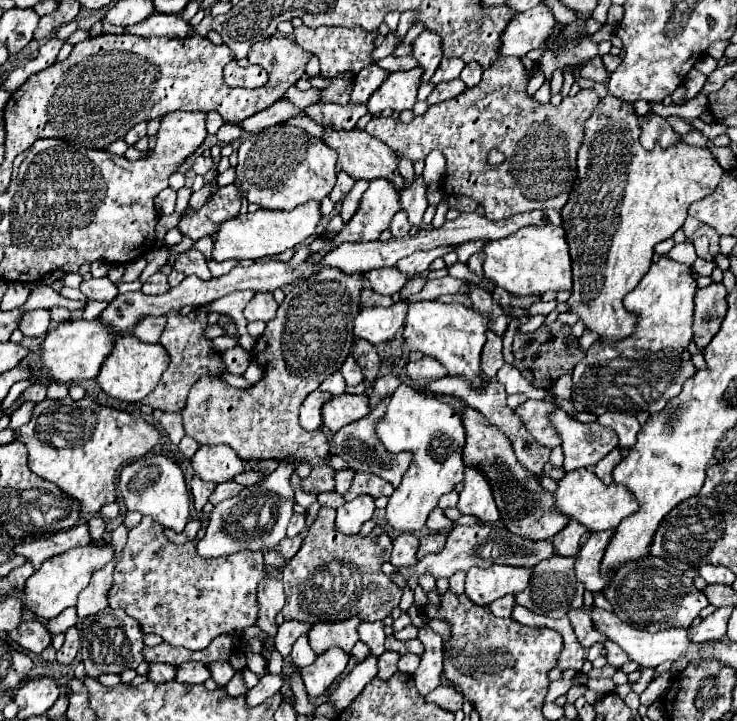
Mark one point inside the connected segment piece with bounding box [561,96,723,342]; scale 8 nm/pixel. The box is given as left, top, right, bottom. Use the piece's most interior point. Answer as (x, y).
(626, 199)

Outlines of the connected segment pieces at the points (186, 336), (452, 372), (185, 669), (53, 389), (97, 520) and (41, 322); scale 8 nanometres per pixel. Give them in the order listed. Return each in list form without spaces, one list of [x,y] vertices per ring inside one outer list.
[[[177,310],[173,314],[167,314],[167,326],[165,326],[165,332],[161,334],[159,342],[165,346],[171,362],[169,362],[169,368],[163,372],[157,388],[145,398],[145,404],[149,404],[151,408],[159,408],[159,410],[165,410],[165,412],[181,410],[185,406],[187,392],[197,378],[201,378],[203,374],[219,376],[225,370],[223,362],[219,360],[219,354],[215,352],[211,342],[203,336],[203,330],[207,326],[205,314],[207,314],[205,310],[197,312],[195,322],[191,322],[187,316],[181,316]]]
[[[439,300],[431,302],[411,302],[407,320],[403,326],[403,340],[409,350],[419,350],[425,356],[435,358],[449,376],[463,376],[473,388],[481,390],[485,384],[481,378],[481,348],[485,344],[487,318],[475,310],[469,310],[461,304],[441,304]]]
[[[185,662],[177,666],[177,680],[185,684],[203,684],[205,680],[211,678],[211,672],[207,664],[203,662]]]
[[[52,381],[47,389],[47,398],[52,400],[62,400],[68,395],[68,388],[66,385]]]
[[[93,516],[93,518],[89,520],[89,530],[91,530],[91,534],[93,534],[93,540],[101,540],[101,536],[103,536],[103,532],[105,532],[105,520],[103,520],[101,516]]]
[[[33,310],[29,314],[23,314],[21,322],[19,322],[19,330],[25,336],[43,336],[47,334],[47,330],[51,328],[51,314],[49,310]]]

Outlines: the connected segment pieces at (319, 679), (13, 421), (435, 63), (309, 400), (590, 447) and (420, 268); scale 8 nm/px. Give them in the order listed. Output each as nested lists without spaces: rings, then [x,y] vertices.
[[[331,648],[325,654],[317,656],[317,660],[305,668],[301,668],[301,676],[311,698],[319,698],[327,692],[327,688],[343,674],[349,656],[341,648]]]
[[[34,402],[24,403],[18,410],[16,410],[12,414],[8,427],[18,431],[22,425],[29,422],[34,405]]]
[[[429,30],[419,34],[419,38],[413,42],[411,56],[419,62],[419,68],[423,68],[421,84],[427,84],[431,80],[431,76],[435,74],[435,70],[439,68],[439,62],[441,62],[441,56],[443,56],[437,34],[433,34]]]
[[[315,390],[301,402],[301,406],[299,406],[299,424],[301,424],[303,430],[313,432],[321,426],[321,412],[319,410],[321,410],[323,402],[327,402],[327,398],[331,398],[331,394]]]
[[[545,390],[543,400],[555,404],[555,410],[549,414],[549,422],[561,434],[561,448],[565,452],[565,472],[595,466],[617,446],[617,434],[613,434],[613,430],[603,428],[597,422],[577,422],[557,404],[557,396],[553,394],[553,390]]]
[[[443,246],[443,248],[429,250],[429,252],[417,252],[417,254],[413,254],[413,256],[407,256],[407,258],[403,258],[403,260],[399,260],[399,262],[397,262],[397,270],[403,272],[403,274],[407,274],[407,276],[423,274],[423,272],[427,272],[429,264],[431,264],[435,258],[447,254],[449,250],[451,250],[449,246]]]

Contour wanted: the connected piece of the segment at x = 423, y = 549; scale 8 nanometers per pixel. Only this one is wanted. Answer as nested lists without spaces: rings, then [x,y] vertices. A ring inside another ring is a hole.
[[[429,534],[429,536],[423,536],[419,552],[417,552],[417,558],[423,558],[425,554],[441,550],[445,546],[445,542],[447,542],[447,534]]]

